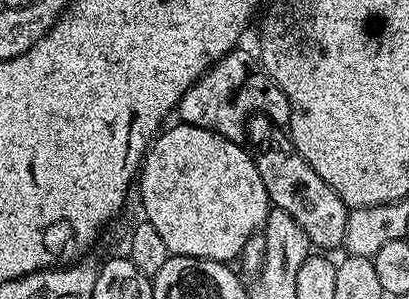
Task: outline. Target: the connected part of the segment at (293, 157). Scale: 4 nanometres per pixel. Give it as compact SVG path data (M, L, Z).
M257 115L248 120L246 137L249 142L252 140L252 161L258 167L258 175L262 175L262 187L266 187L269 202L275 208L286 211L286 215L290 215L290 219L294 219L294 223L306 231L309 242L315 248L316 245L320 248L317 250L339 250L344 244L350 210L324 182L322 175L318 175L318 171L314 171L314 167L302 159L291 136L281 126L273 125L268 118Z

